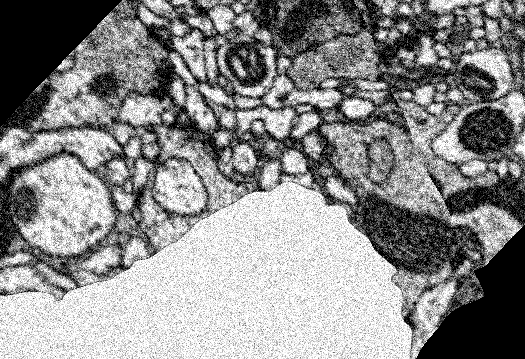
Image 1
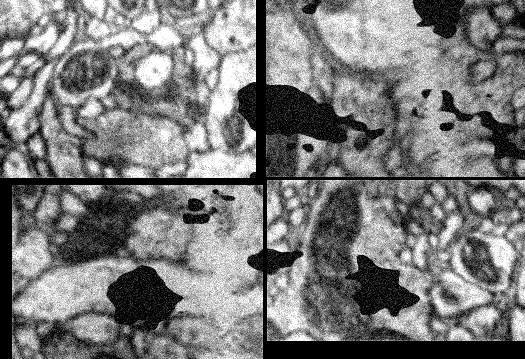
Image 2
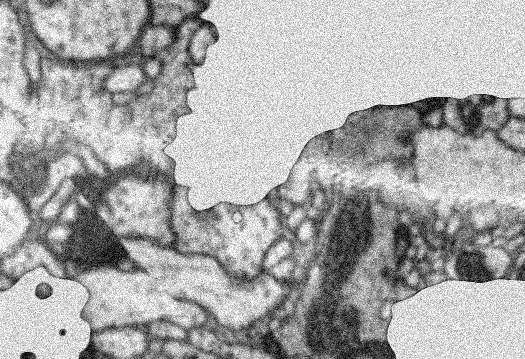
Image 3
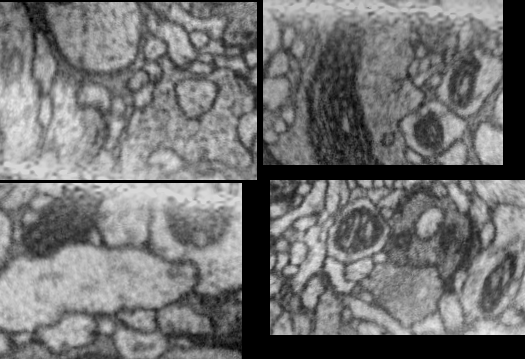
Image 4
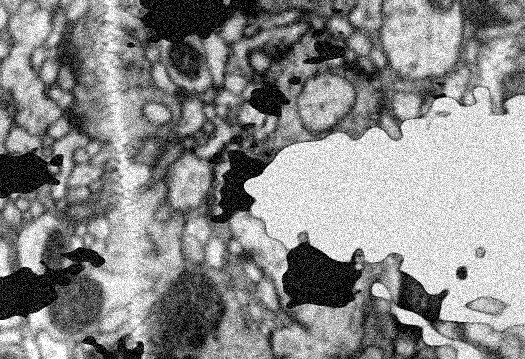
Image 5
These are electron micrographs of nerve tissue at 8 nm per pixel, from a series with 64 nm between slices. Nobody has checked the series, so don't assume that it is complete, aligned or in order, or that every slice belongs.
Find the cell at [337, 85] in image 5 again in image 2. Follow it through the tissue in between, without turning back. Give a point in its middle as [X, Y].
[482, 70]

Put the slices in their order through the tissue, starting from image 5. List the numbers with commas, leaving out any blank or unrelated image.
5, 1, 4, 2, 3

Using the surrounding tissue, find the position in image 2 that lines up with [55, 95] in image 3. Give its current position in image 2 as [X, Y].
[347, 105]

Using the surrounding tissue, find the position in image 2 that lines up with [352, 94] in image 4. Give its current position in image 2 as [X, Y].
[347, 261]

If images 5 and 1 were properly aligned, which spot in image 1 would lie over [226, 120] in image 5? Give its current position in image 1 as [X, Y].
[263, 131]

